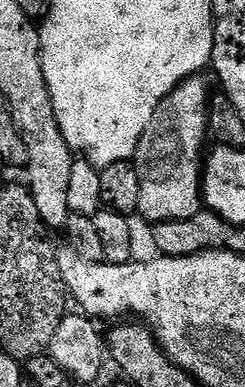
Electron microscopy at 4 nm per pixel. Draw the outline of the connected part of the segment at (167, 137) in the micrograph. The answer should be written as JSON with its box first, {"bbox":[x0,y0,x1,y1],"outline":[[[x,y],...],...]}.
{"bbox":[134,75,210,224],"outline":[[[203,75],[190,76],[172,91],[154,110],[150,126],[142,134],[136,147],[134,163],[138,178],[142,182],[142,195],[138,198],[137,213],[150,224],[162,221],[181,221],[192,218],[202,210],[202,173],[206,167],[206,148],[204,143],[210,140],[210,91]]]}

